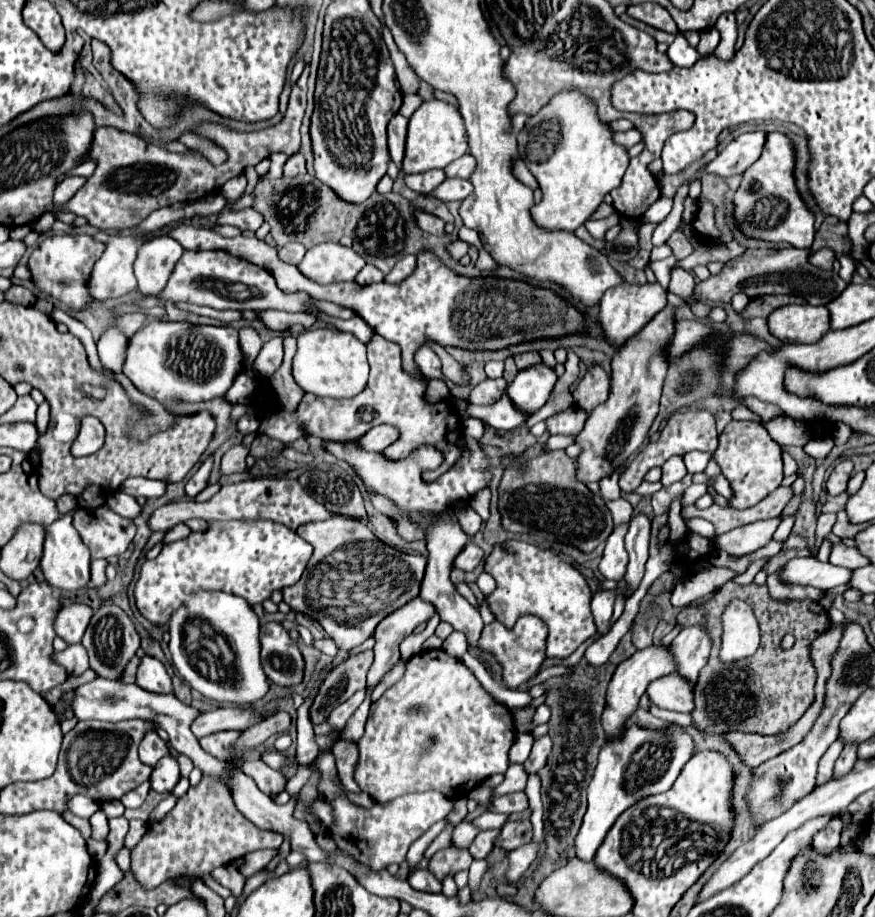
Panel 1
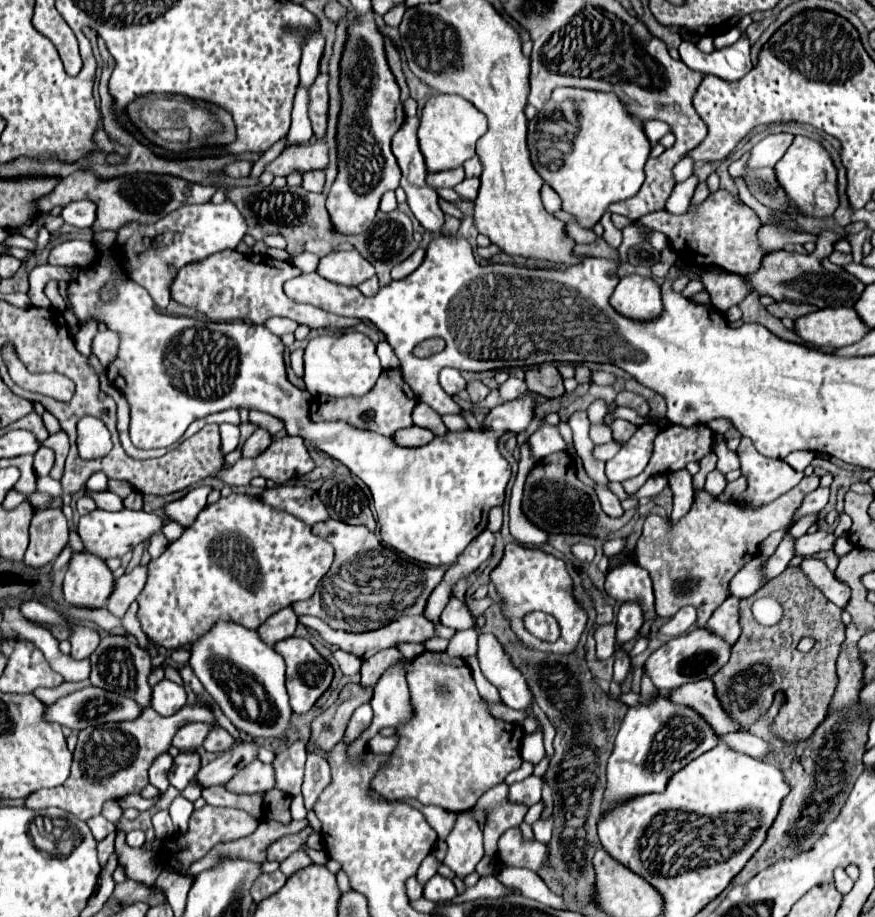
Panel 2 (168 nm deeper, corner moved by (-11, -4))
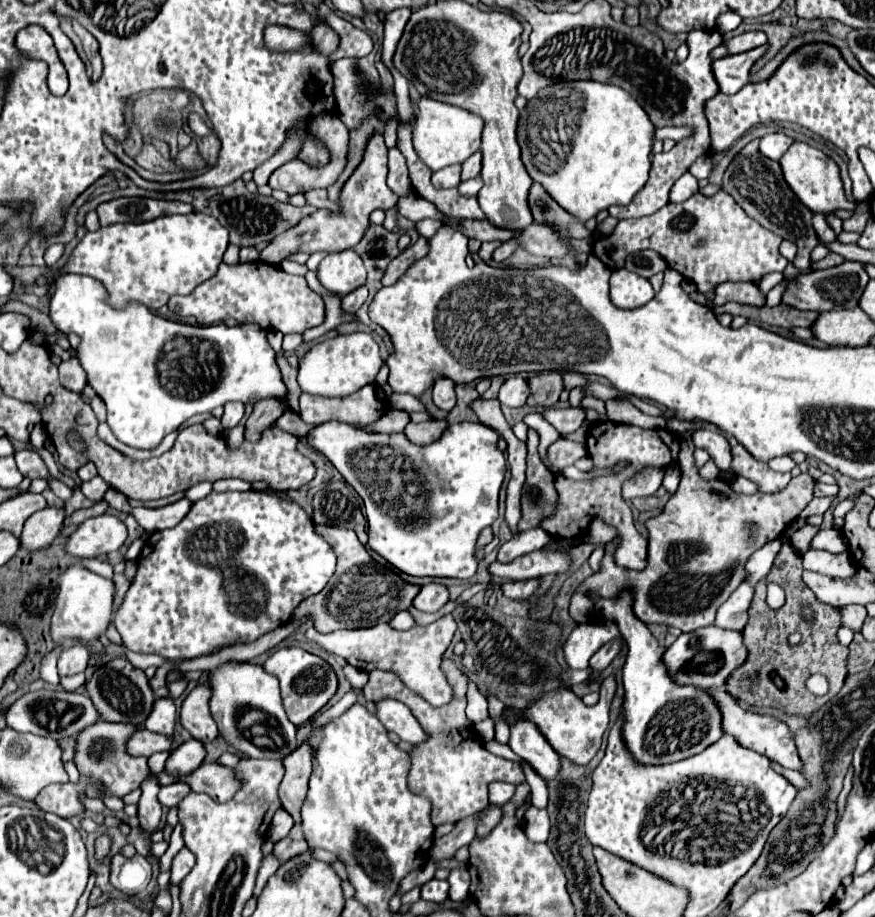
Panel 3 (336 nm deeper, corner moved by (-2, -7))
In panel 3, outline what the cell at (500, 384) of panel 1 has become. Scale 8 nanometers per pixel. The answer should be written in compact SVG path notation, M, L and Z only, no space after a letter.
M512 375L500 387L498 399L502 405L514 409L514 407L522 407L526 403L528 395L530 395L530 387L528 387L526 375Z

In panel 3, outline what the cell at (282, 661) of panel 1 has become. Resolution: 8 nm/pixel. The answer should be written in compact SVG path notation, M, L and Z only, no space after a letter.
M300 647L278 649L274 655L270 655L264 661L262 667L264 667L266 673L278 677L284 709L288 713L288 719L296 727L308 723L334 697L334 693L338 689L338 679L336 679L336 673L332 671L332 667L324 659L304 651Z

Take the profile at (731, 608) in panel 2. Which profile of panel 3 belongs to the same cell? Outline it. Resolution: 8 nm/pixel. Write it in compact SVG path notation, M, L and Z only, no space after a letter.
M744 581L730 595L730 599L720 607L720 611L716 615L716 625L724 627L724 629L742 631L748 621L748 607L752 603L752 597L754 597L754 587L748 581Z

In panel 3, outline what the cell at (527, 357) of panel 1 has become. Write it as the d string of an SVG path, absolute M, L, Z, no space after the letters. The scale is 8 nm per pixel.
M558 371L536 373L530 377L530 397L528 405L532 407L554 407L564 389L562 375Z

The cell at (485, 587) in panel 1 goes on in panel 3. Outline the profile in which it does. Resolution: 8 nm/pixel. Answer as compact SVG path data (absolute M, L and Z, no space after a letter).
M446 615L428 627L416 625L408 631L396 631L388 623L380 623L368 629L340 629L328 635L322 635L314 627L310 627L304 635L306 639L316 641L326 651L342 657L348 665L356 669L362 669L362 671L380 669L380 671L390 671L398 675L406 687L410 687L412 691L428 699L430 705L440 707L454 699L454 691L446 681L444 671L440 669L442 655L448 649L454 637L454 631L456 631L456 621L452 621L452 615Z

